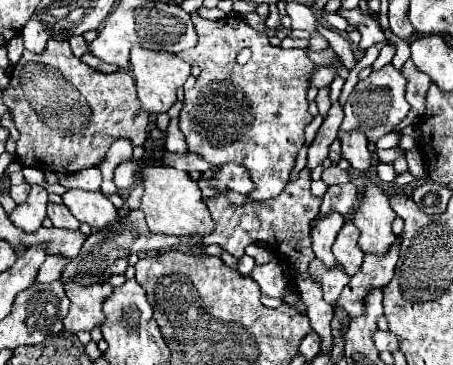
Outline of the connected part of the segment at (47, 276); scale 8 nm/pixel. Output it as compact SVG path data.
M48 256L46 262L44 262L44 264L40 266L40 270L38 270L34 284L36 284L36 282L52 282L52 280L58 280L60 274L62 274L62 270L64 270L64 266L66 266L68 262L70 262L68 258L62 258L62 260L60 260L58 256Z

